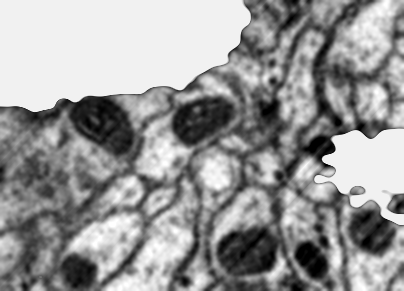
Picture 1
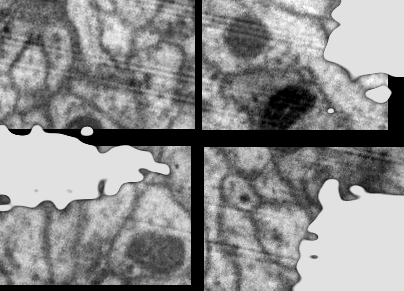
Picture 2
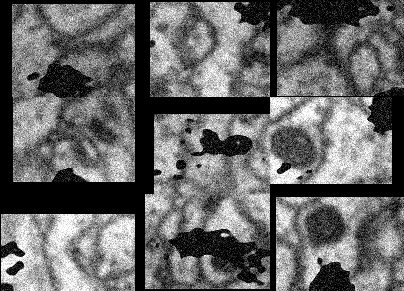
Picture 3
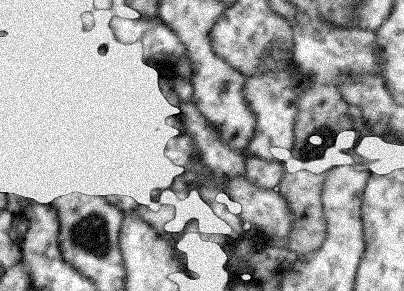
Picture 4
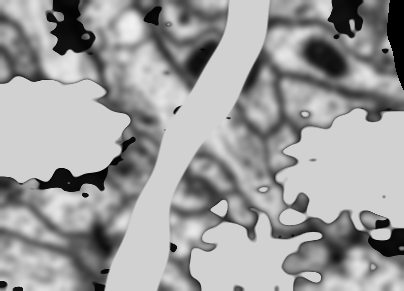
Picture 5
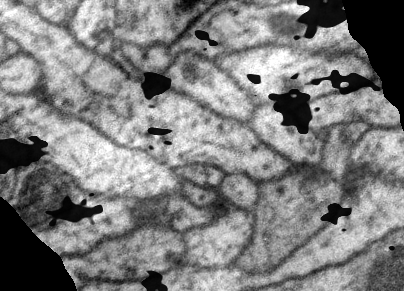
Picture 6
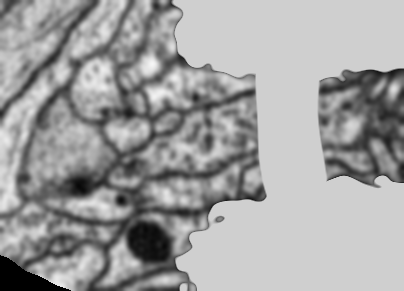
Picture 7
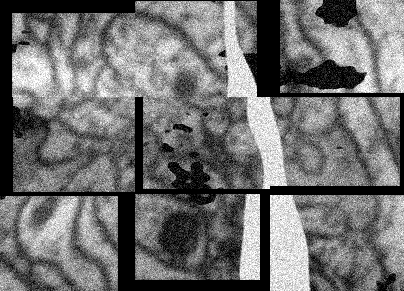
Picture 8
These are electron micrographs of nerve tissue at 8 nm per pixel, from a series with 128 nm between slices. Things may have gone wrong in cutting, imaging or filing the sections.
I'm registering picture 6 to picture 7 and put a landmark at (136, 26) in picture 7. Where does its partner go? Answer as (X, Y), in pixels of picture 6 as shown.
(150, 257)

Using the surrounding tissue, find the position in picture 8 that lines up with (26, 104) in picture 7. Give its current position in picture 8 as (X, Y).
(362, 132)

